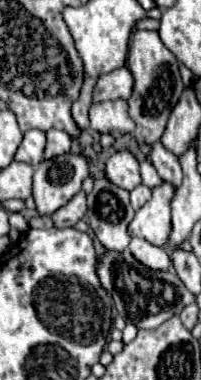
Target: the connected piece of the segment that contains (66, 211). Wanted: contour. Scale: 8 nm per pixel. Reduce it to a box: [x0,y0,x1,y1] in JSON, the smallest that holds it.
[51,191,87,227]

